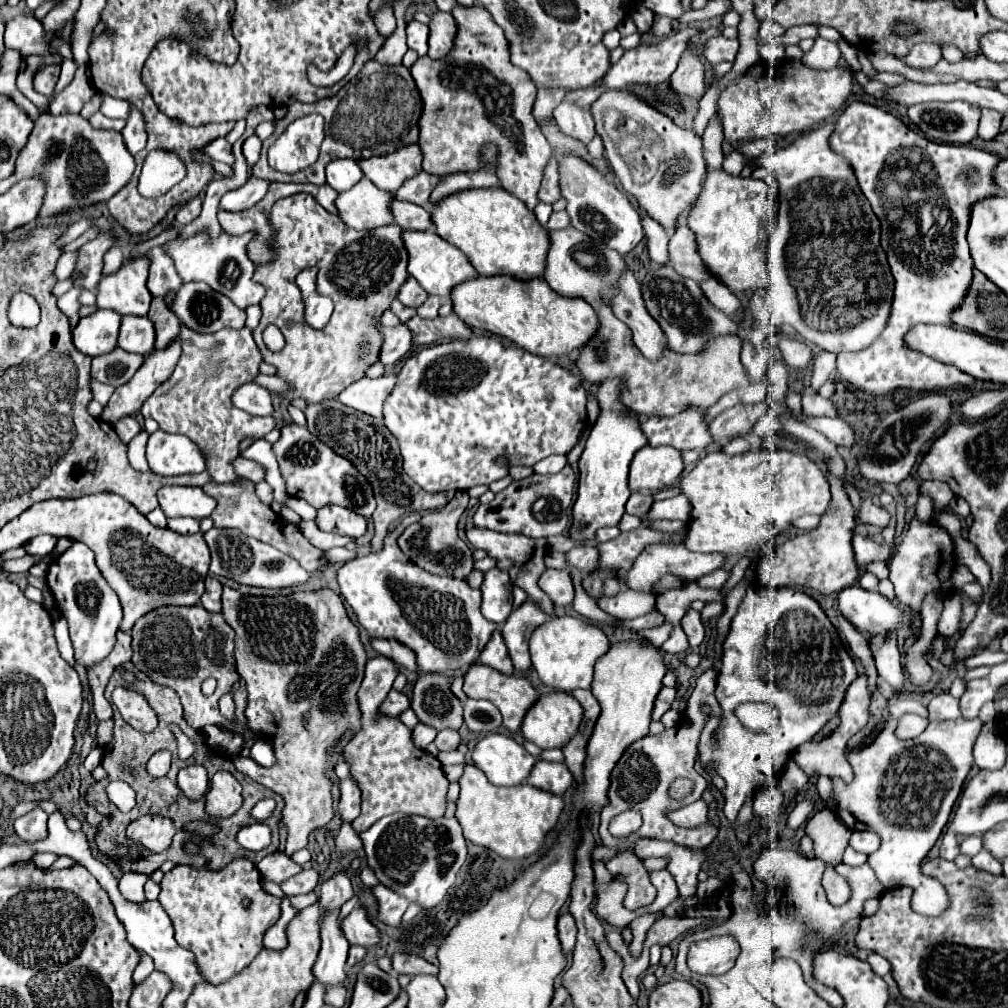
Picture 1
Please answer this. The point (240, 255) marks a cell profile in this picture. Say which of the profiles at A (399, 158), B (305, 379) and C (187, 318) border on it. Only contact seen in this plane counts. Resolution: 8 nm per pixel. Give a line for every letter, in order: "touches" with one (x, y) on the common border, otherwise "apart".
A: apart
B: touches (258, 282)
C: touches (217, 292)

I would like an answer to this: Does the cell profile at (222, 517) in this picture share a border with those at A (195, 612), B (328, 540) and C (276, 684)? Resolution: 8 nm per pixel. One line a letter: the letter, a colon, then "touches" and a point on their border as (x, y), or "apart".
A: apart
B: touches (309, 541)
C: apart

